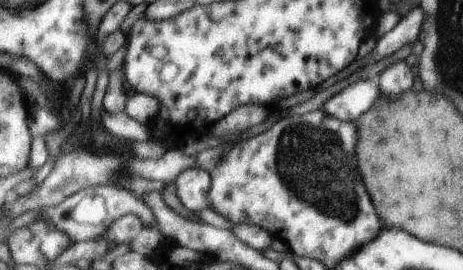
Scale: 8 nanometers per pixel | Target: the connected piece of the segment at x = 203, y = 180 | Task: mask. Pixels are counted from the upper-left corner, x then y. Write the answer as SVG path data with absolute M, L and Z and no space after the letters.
M186 169L176 179L178 185L178 197L190 211L198 211L208 205L208 193L212 185L212 177L204 169Z

